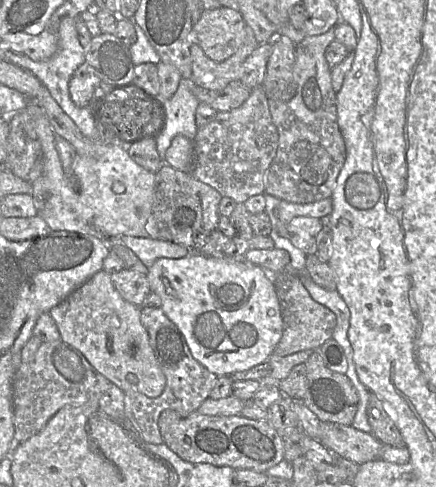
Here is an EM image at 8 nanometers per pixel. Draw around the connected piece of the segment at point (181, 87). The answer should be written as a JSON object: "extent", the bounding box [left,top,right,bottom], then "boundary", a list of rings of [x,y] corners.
{"extent":[155,78,200,160],"boundary":[[[182,78],[173,96],[163,103],[165,122],[155,137],[161,160],[164,160],[176,135],[183,135],[193,141],[197,134],[195,111],[200,102],[192,92],[194,86],[191,78]]]}

